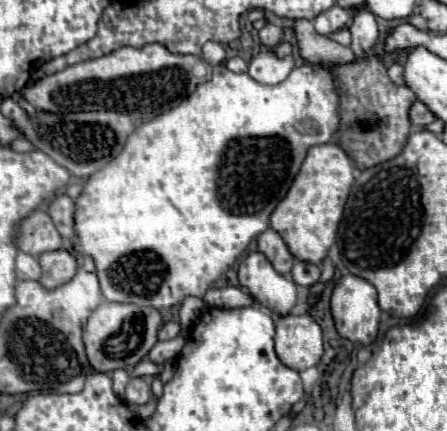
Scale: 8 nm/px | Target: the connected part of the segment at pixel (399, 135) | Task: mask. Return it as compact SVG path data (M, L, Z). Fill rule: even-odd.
M378 57L358 59L348 65L336 65L332 67L332 71L336 73L342 89L342 123L338 133L334 135L334 141L338 141L338 145L356 161L356 167L368 169L402 153L412 131L408 111L410 105L416 101L414 91L408 87L396 87Z

